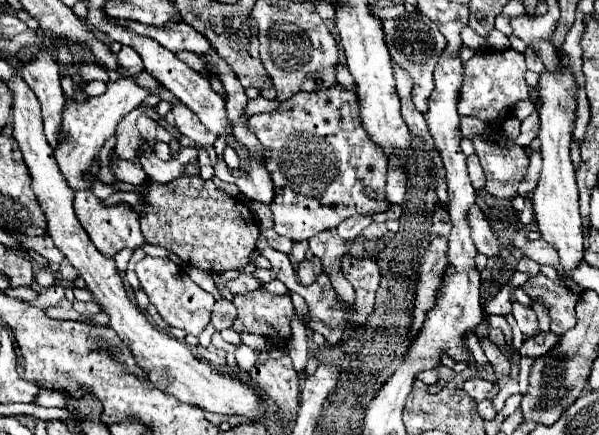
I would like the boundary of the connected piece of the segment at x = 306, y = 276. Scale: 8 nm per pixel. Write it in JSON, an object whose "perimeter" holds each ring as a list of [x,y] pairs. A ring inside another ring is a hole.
{"perimeter":[[[306,259],[306,261],[302,261],[300,265],[298,265],[298,281],[302,283],[302,285],[312,285],[314,281],[316,281],[316,277],[322,273],[322,263],[320,263],[320,259]]]}

